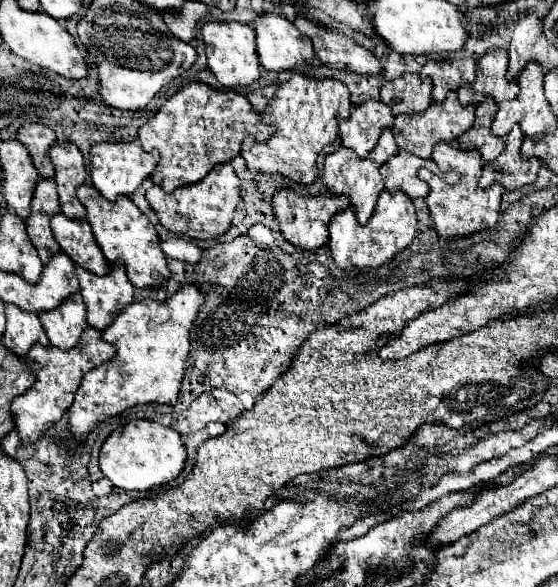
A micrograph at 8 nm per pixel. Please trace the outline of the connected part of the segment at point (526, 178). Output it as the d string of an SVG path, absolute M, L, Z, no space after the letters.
M518 125L512 127L510 135L506 135L506 147L504 151L490 163L484 165L480 187L490 187L490 183L496 179L504 189L516 189L524 187L528 183L536 181L538 169L542 165L540 159L522 159L520 157L520 145L522 145L522 129Z

